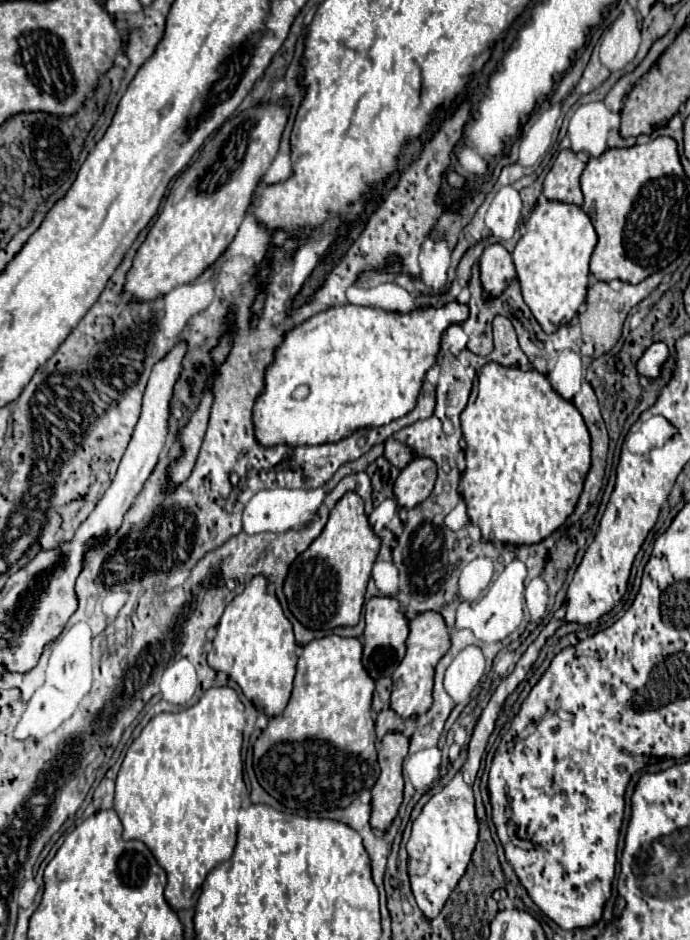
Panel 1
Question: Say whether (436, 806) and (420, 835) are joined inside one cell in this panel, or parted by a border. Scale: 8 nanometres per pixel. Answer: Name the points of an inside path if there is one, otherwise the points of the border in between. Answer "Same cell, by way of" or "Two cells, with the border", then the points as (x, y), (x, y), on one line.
Same cell, by way of (435, 824)

